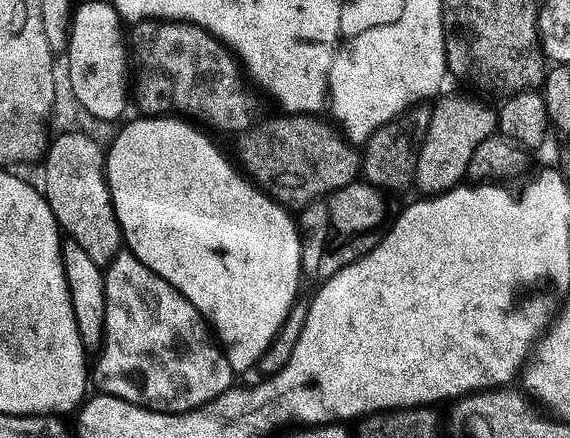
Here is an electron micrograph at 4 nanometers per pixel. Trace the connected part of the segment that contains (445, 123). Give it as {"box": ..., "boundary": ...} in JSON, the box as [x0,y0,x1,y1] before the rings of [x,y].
{"box":[416,98,499,198],"boundary":[[[452,98],[449,101],[442,101],[434,112],[428,136],[424,138],[420,150],[418,174],[416,175],[417,189],[420,188],[423,191],[421,193],[428,198],[455,190],[465,181],[463,179],[467,176],[474,160],[477,161],[481,147],[495,137],[498,129],[499,115],[494,108],[492,110],[468,98]]]}

